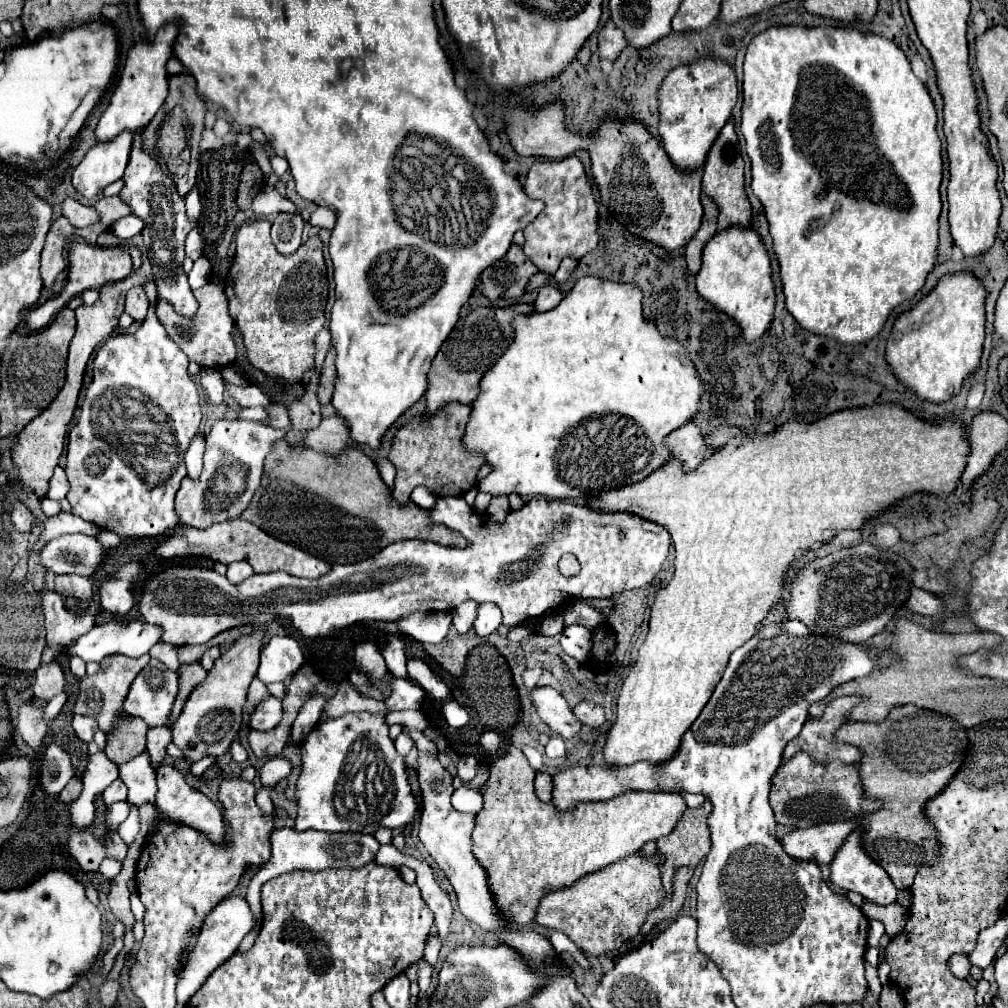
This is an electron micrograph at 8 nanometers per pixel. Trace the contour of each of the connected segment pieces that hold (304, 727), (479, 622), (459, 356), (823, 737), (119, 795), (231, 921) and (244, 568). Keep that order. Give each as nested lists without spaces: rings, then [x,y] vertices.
[[[317,696],[317,698],[307,700],[307,702],[303,704],[303,708],[301,708],[297,720],[293,722],[293,732],[291,732],[291,738],[293,738],[297,744],[303,742],[303,740],[307,738],[307,734],[315,728],[317,720],[319,720],[319,712],[323,710],[325,702],[327,702],[325,698]]]
[[[481,604],[479,606],[479,616],[473,624],[477,636],[489,636],[493,634],[497,628],[501,626],[501,616],[499,616],[499,608],[495,608],[493,604]]]
[[[513,304],[507,308],[477,308],[469,316],[461,318],[449,338],[439,348],[437,356],[433,358],[429,372],[429,388],[425,392],[427,414],[433,414],[449,402],[473,404],[479,394],[479,382],[483,374],[501,358],[501,348],[507,350],[507,346],[515,340],[513,318],[531,312],[535,312],[535,304]]]
[[[847,696],[847,698],[837,698],[837,700],[833,700],[829,706],[827,706],[827,710],[825,710],[825,716],[821,718],[821,720],[817,720],[817,718],[811,718],[811,720],[807,720],[807,724],[803,726],[803,730],[801,730],[801,734],[791,742],[791,744],[787,744],[787,748],[785,748],[785,756],[783,756],[783,762],[785,760],[789,760],[789,756],[791,754],[795,754],[797,750],[803,750],[803,752],[807,752],[813,760],[819,760],[819,762],[831,762],[831,760],[841,760],[841,762],[845,762],[845,764],[851,764],[851,762],[859,762],[861,760],[861,756],[863,756],[863,752],[861,752],[861,748],[857,748],[857,746],[851,746],[851,744],[843,744],[843,742],[837,742],[835,740],[835,734],[837,734],[837,730],[843,726],[843,724],[847,724],[849,720],[847,720],[847,714],[849,714],[849,710],[851,708],[855,708],[859,702],[861,702],[863,698],[861,696]]]
[[[117,778],[111,786],[107,786],[107,790],[103,792],[103,798],[105,798],[105,804],[113,804],[113,802],[119,802],[119,800],[125,800],[127,798],[127,786],[121,778]]]
[[[229,896],[225,900],[221,900],[213,912],[205,918],[203,926],[201,926],[201,932],[197,936],[197,944],[195,948],[189,950],[187,954],[187,960],[179,972],[179,984],[177,984],[177,1000],[187,1004],[191,1000],[191,996],[203,986],[203,982],[207,980],[207,976],[219,966],[223,964],[229,956],[235,954],[239,942],[255,928],[255,918],[253,918],[253,912],[247,904],[245,898],[241,896]]]
[[[231,562],[227,568],[227,578],[233,584],[239,584],[241,580],[245,580],[249,576],[253,576],[253,568],[247,562]]]

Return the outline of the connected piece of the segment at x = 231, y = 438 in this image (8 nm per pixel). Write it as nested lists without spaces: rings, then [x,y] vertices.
[[[219,420],[207,434],[207,450],[203,458],[203,472],[197,480],[185,478],[177,492],[175,504],[181,524],[205,530],[211,524],[239,518],[247,508],[263,474],[263,460],[285,432],[273,426],[263,426],[251,420]]]

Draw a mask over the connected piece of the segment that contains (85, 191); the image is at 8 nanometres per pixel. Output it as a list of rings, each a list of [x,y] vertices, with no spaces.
[[[121,132],[107,142],[97,142],[95,146],[91,146],[89,152],[83,156],[83,160],[73,168],[71,174],[73,188],[85,198],[101,194],[105,186],[123,176],[131,144],[133,134]]]

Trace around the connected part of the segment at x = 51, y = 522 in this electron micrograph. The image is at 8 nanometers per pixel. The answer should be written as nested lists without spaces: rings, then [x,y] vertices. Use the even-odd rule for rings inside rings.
[[[61,512],[59,516],[47,518],[47,522],[43,524],[43,532],[34,544],[34,552],[42,549],[49,540],[63,536],[63,534],[69,534],[69,532],[81,532],[81,534],[87,534],[87,536],[97,536],[101,532],[101,528],[95,526],[95,524],[89,524],[87,520],[77,518],[69,512]]]

